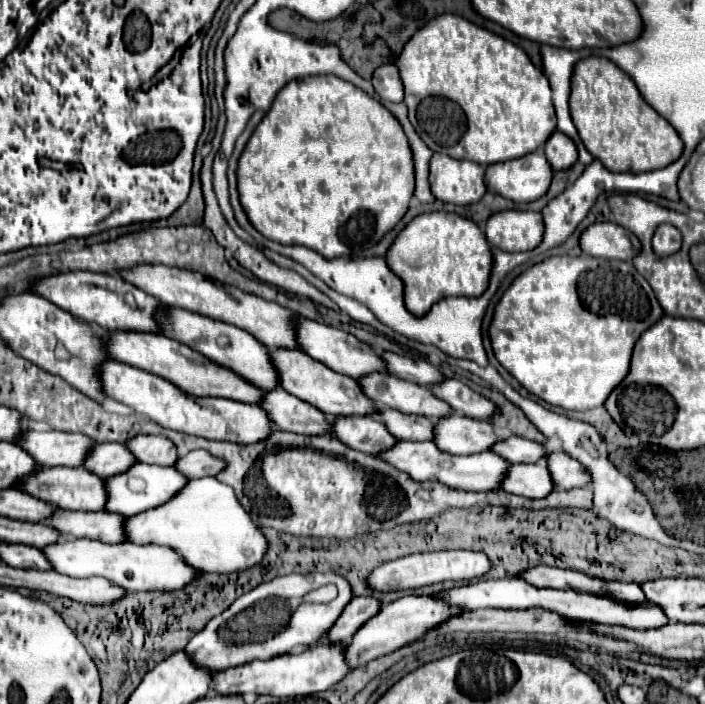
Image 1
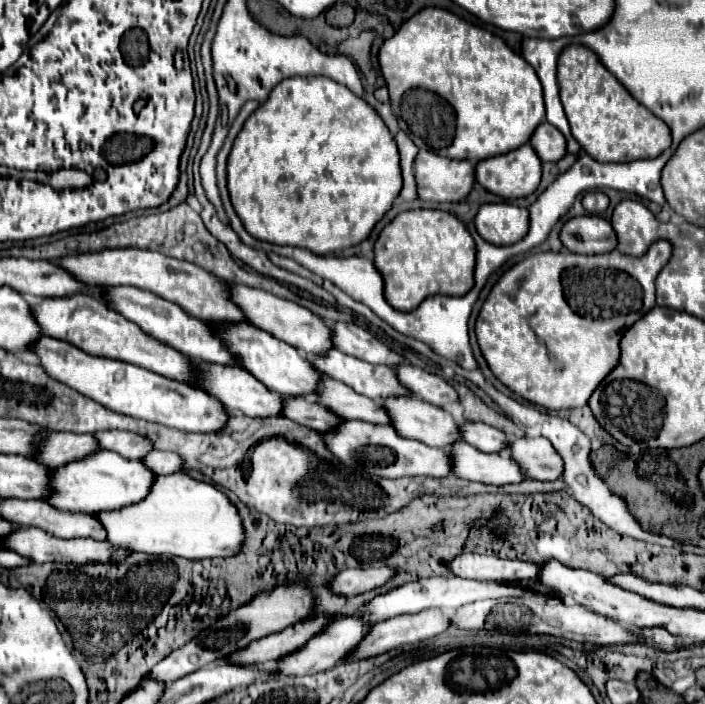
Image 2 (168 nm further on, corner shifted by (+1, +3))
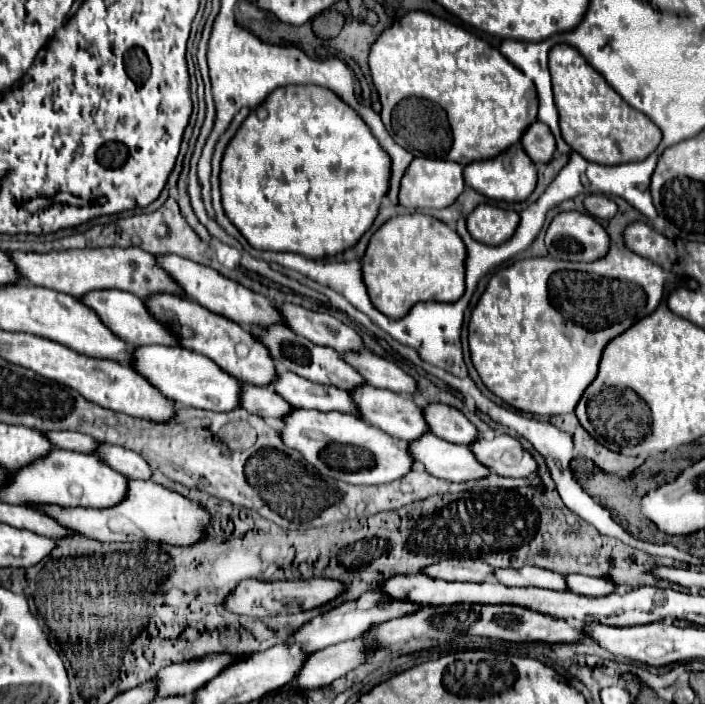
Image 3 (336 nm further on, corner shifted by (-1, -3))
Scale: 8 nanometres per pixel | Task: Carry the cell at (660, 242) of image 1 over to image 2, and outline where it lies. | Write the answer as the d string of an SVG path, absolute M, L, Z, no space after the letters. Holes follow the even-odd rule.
M659 239L643 257L621 255L617 249L605 255L559 251L535 253L513 265L491 289L475 323L481 353L495 377L523 399L545 409L559 411L587 405L595 387L617 367L623 333L655 307L655 277L669 261L671 251L671 243Z

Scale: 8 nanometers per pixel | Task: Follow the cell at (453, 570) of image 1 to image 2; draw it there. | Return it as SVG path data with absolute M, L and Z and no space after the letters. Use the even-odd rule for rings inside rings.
M375 567L375 569L345 569L341 571L333 583L331 589L337 595L345 595L345 597L353 597L377 587L383 587L389 579L393 579L397 575L395 569L391 567Z

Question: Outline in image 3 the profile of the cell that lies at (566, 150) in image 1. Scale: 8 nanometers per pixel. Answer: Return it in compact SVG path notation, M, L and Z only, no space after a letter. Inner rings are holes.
M535 121L533 125L529 125L529 129L525 129L525 133L521 137L521 145L523 145L525 153L529 153L529 157L533 157L535 163L537 161L547 163L555 151L553 133L541 121Z

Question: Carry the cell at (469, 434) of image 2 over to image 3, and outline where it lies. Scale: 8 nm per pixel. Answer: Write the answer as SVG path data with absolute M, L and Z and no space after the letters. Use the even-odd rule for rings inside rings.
M431 403L423 407L425 421L429 421L429 431L449 443L467 445L479 437L477 429L469 423L469 419L455 407L443 403Z

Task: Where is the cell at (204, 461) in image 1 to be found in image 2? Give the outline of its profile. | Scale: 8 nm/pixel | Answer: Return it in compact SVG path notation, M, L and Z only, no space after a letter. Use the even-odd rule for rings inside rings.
M151 451L143 463L155 473L155 475L171 475L171 473L179 473L185 471L185 463L181 459L181 455L175 455L171 451Z

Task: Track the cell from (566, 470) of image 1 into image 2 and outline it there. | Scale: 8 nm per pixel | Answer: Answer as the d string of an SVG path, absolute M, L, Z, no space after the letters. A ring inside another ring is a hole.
M545 437L515 439L511 443L513 459L523 467L527 479L555 481L563 475L563 459Z

